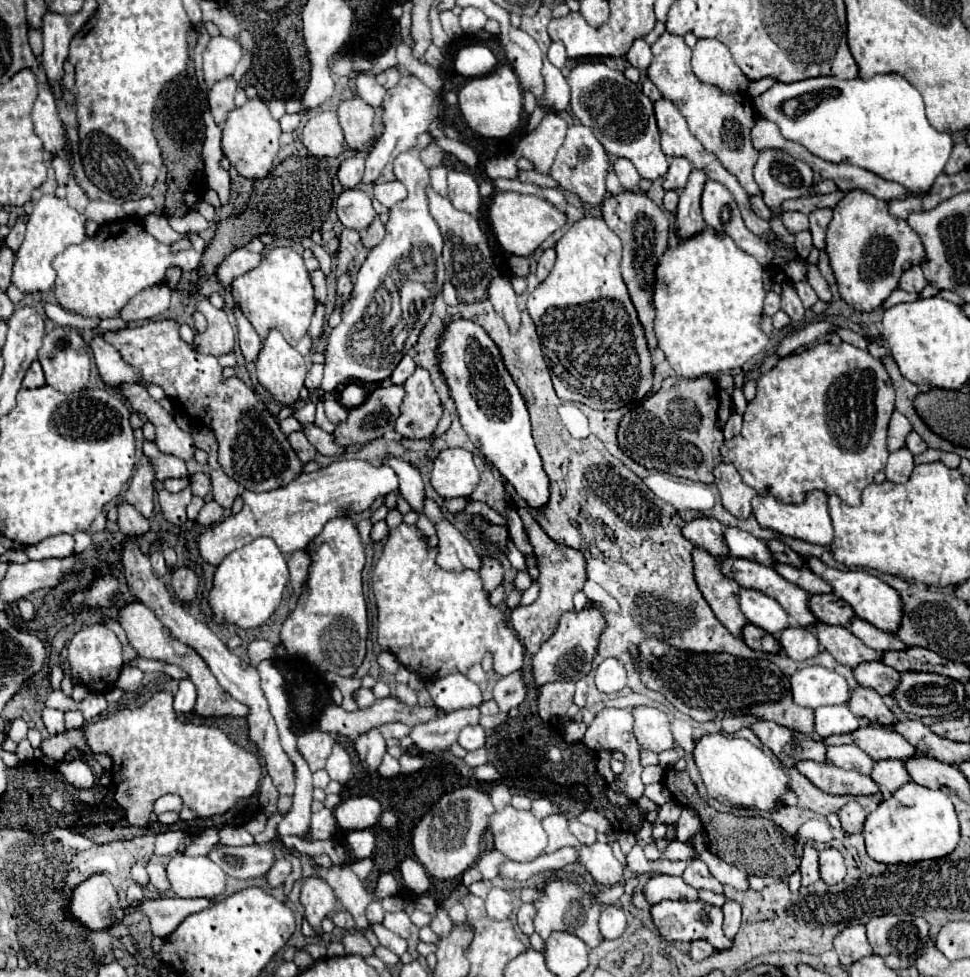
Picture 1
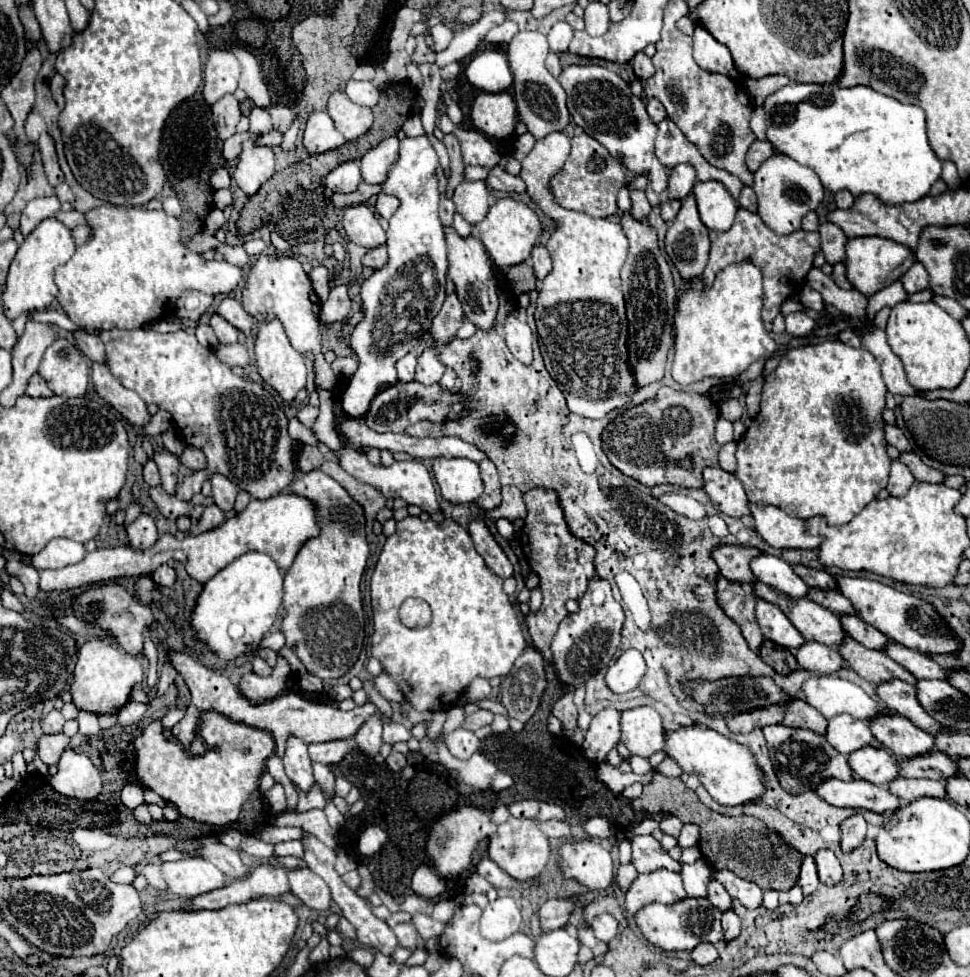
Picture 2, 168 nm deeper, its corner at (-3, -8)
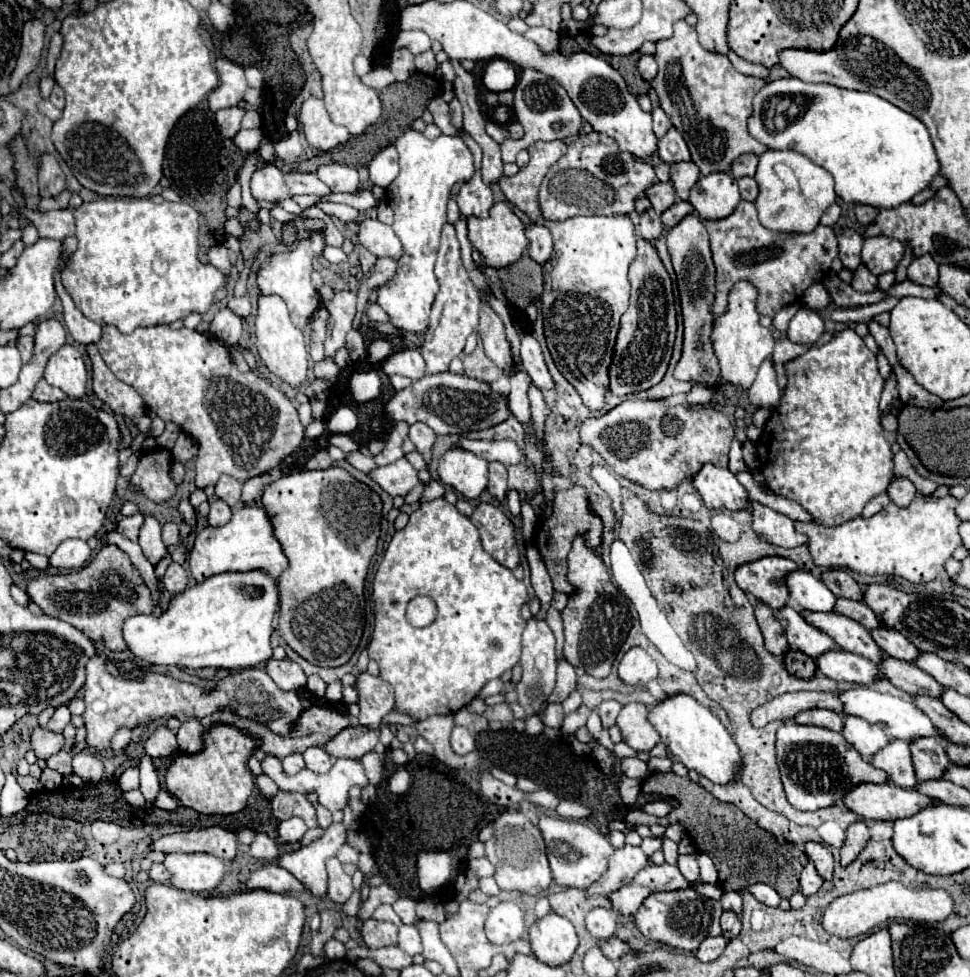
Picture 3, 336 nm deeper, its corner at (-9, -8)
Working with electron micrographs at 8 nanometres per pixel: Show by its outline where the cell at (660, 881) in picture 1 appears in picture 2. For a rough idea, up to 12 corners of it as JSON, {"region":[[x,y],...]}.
{"region":[[680,873],[638,875],[626,893],[636,915],[650,903],[686,899]]}

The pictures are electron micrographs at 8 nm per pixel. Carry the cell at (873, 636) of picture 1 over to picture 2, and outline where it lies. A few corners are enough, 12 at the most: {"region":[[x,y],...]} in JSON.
{"region":[[900,643],[886,653],[916,679],[946,679],[932,659]]}

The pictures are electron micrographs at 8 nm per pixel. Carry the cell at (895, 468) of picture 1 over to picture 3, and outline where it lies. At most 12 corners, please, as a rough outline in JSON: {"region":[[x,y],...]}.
{"region":[[894,479],[888,497],[908,507],[916,497],[910,479]]}

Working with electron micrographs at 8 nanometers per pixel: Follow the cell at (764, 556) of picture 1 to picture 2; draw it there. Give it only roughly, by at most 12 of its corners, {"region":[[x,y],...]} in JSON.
{"region":[[760,553],[750,561],[758,581],[798,599],[810,589],[790,563]]}

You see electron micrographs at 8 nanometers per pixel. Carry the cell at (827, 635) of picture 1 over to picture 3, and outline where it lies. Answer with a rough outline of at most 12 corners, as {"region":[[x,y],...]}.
{"region":[[886,657],[882,675],[910,695],[940,699],[944,687],[914,663]]}

